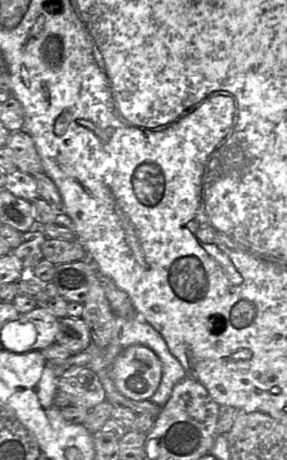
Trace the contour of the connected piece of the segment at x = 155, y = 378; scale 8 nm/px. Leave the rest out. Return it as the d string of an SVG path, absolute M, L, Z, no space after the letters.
M135 344L123 349L114 359L111 379L117 390L135 400L149 400L162 378L162 363L150 348Z

